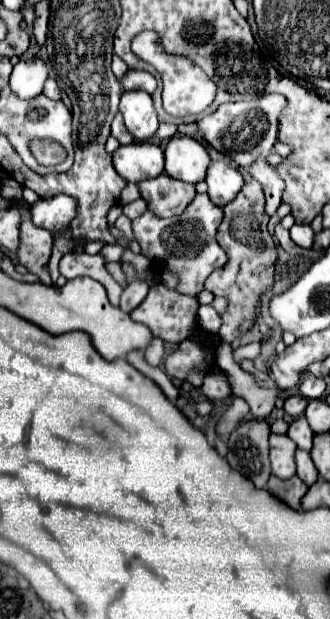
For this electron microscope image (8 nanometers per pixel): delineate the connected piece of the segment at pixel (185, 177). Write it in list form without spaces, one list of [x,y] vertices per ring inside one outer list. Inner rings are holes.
[[[173,137],[165,147],[165,173],[191,185],[205,179],[209,161],[207,149],[193,137]]]

